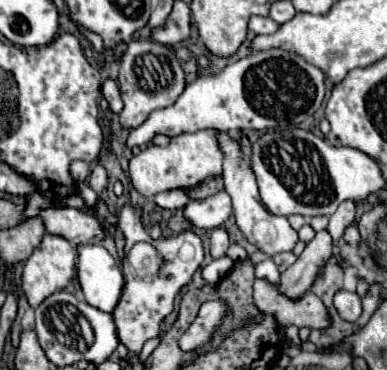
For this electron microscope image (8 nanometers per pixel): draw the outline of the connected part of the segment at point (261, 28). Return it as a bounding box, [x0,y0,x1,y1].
[249,16,279,34]

